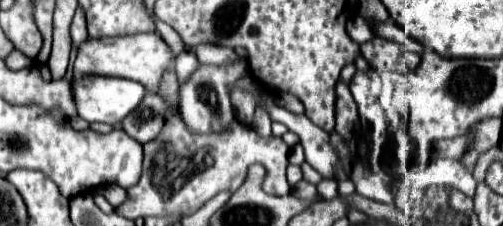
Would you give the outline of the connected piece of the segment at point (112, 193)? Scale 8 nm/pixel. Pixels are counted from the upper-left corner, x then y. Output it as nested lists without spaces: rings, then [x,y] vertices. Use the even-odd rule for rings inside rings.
[[[115,184],[99,187],[97,192],[102,194],[113,207],[119,206],[127,198],[127,192],[124,188]]]

